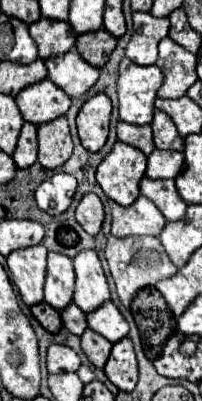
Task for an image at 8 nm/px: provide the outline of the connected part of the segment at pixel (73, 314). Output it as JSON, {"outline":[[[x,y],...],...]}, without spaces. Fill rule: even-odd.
{"outline":[[[74,302],[68,304],[68,306],[60,312],[60,316],[62,316],[64,326],[66,326],[72,334],[76,334],[76,336],[80,336],[80,334],[88,328],[88,324],[86,324],[86,314],[84,314]]]}

